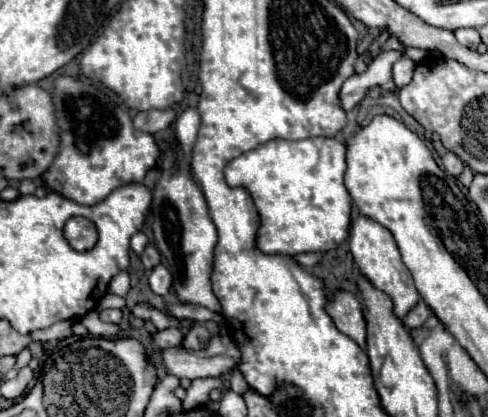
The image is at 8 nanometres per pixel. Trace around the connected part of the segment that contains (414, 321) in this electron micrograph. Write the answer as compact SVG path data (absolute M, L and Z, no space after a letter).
M411 309L411 311L403 317L403 323L405 323L409 329L413 329L413 327L421 327L421 325L425 323L425 315L417 313L417 309Z

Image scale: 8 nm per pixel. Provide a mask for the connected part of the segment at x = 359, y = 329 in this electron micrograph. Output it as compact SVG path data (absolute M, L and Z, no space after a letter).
M335 291L335 295L325 305L327 315L333 319L337 329L351 337L361 349L365 349L365 319L361 313L361 303L349 291Z

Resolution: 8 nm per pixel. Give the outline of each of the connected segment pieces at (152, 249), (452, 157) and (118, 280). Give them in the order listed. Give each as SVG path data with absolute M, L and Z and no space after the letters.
M149 243L149 245L143 249L143 253L139 255L139 259L141 259L141 263L145 265L145 269L149 269L149 271L151 271L155 265L159 265L159 261L161 261L161 255L159 255L157 247Z
M445 153L445 155L441 157L441 163L443 163L445 171L447 171L449 175L453 175L453 177L459 177L459 173L463 171L463 163L459 161L459 157L457 157L455 153Z
M121 271L119 275L115 275L109 283L109 289L107 293L113 293L113 295L119 295L119 297L125 297L129 291L129 275L127 271Z

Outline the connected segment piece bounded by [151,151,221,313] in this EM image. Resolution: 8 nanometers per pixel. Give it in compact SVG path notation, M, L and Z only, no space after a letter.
M173 153L161 155L157 167L161 169L161 179L153 189L153 235L157 241L159 251L167 257L169 269L173 273L173 287L177 291L179 301L203 305L211 311L221 313L221 305L211 289L211 271L215 261L215 247L217 247L217 231L209 217L207 203L203 193L197 189L193 179L189 177L189 165L183 163L177 173L171 171Z

